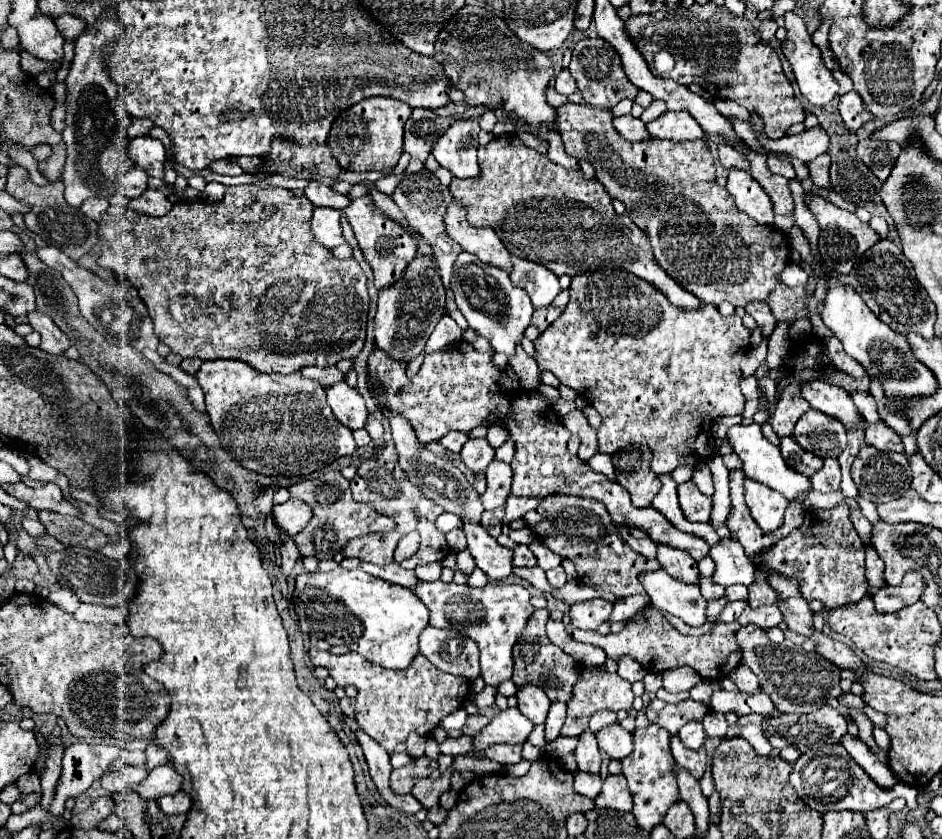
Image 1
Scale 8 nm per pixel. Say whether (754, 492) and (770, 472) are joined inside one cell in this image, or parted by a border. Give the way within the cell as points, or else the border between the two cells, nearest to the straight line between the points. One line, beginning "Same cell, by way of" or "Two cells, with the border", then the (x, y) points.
Two cells, with the border (746, 478), (763, 483), (764, 486), (778, 491), (781, 495), (784, 495), (784, 498), (787, 498), (787, 501), (790, 501)

